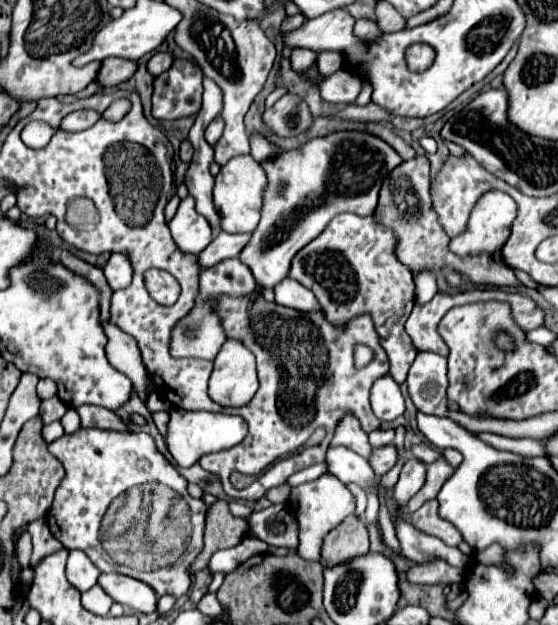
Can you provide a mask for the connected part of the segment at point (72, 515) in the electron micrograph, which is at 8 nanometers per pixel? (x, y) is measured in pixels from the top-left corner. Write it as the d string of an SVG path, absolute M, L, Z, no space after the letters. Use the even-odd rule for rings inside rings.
M80 428L74 434L66 434L58 440L54 440L48 450L62 462L66 476L62 478L56 494L52 508L46 516L46 522L50 526L50 532L68 548L68 550L82 550L86 556L94 562L96 568L102 572L118 572L126 576L134 576L136 580L142 580L150 584L158 596L164 594L174 594L174 596L184 596L190 586L190 564L196 560L196 556L202 552L202 536L204 536L204 520L206 520L206 510L208 506L202 500L196 500L188 494L188 482L178 474L178 470L156 450L154 440L146 432L112 432L112 430L98 430L98 428ZM144 482L160 482L182 494L190 506L190 516L192 516L192 538L188 544L188 550L182 554L178 562L172 566L116 566L116 562L108 556L108 552L100 544L100 522L110 506L110 502L126 492L132 486L144 484Z

